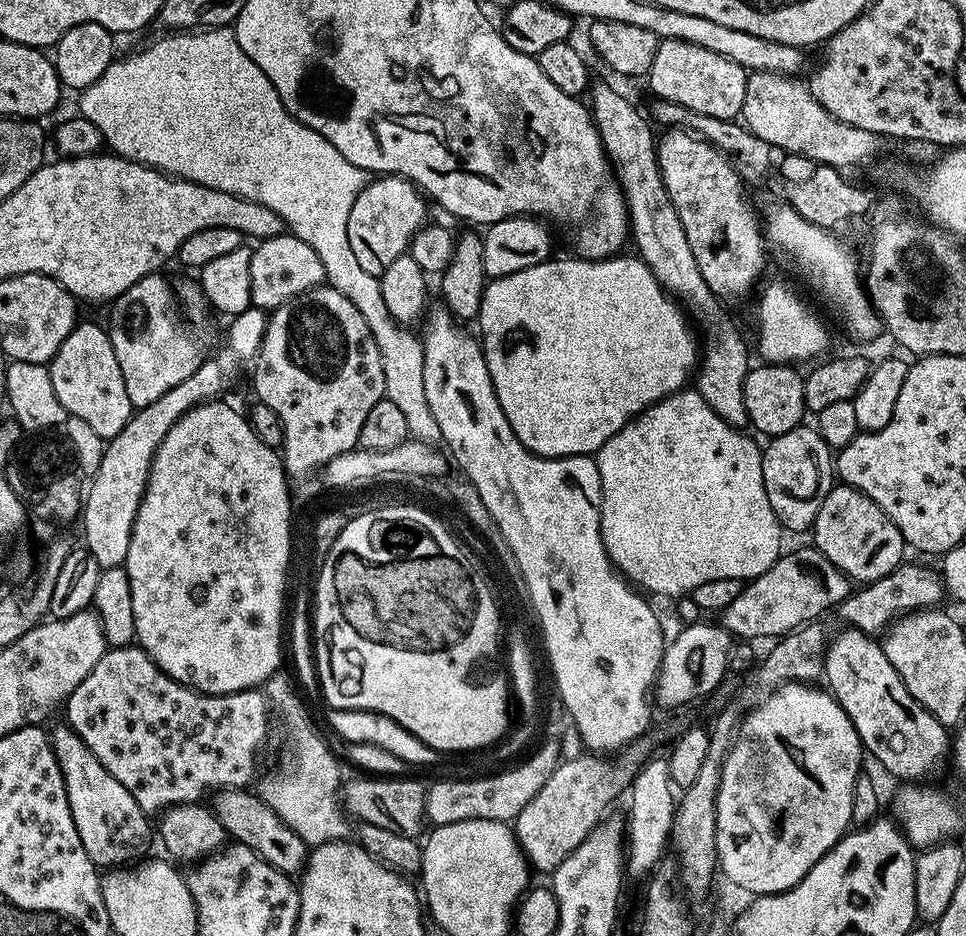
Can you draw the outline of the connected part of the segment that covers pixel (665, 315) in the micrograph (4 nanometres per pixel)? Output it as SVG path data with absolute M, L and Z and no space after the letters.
M617 254L606 260L586 260L583 258L571 258L572 260L556 260L549 258L543 260L538 266L530 266L526 270L518 270L518 274L495 277L496 292L485 291L480 303L480 315L478 325L484 331L482 335L482 347L486 366L490 370L490 378L494 382L494 390L498 394L498 402L514 430L514 434L536 456L549 458L563 458L566 456L592 456L599 452L600 447L618 430L622 430L629 422L645 412L652 404L666 396L672 396L681 391L684 384L689 383L694 369L698 364L698 340L692 337L688 329L689 321L679 304L671 299L665 292L658 278L644 264L644 261L635 255L624 256Z

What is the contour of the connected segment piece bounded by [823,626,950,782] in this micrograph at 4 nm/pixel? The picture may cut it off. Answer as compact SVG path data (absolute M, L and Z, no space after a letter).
M851 626L843 629L831 637L828 648L824 651L824 674L827 691L831 692L846 710L850 722L854 722L854 730L858 730L858 738L864 746L864 751L869 757L873 756L886 771L892 776L897 776L900 782L924 782L931 772L940 768L940 760L949 759L950 756L950 732L944 727L934 714L926 711L921 704L906 690L902 678L898 678L898 670L890 666L890 658L886 658L883 647L876 644L871 635L860 632Z

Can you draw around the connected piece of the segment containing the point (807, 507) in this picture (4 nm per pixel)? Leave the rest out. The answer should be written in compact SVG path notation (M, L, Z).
M807 426L773 436L763 449L762 478L766 498L779 518L781 525L792 532L807 533L816 520L826 494L834 487L834 452L824 441L823 435Z

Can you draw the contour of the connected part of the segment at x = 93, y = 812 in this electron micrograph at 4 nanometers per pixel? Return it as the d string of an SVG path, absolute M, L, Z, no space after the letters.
M60 722L56 729L51 729L50 735L52 749L62 770L66 798L70 802L70 814L74 818L74 826L78 829L78 838L82 838L82 846L86 846L86 854L90 854L93 862L104 870L128 866L145 859L149 855L148 847L151 846L152 840L154 844L154 824L153 821L152 824L148 821L151 819L140 809L138 802L134 802L134 794L130 794L130 790L126 790L126 786L122 786L122 782L118 782L118 778L114 778L114 774L110 774L110 770L106 770L102 762L98 762L98 758L94 758L90 746L86 746L86 742L82 742L79 734L68 727L67 723Z

